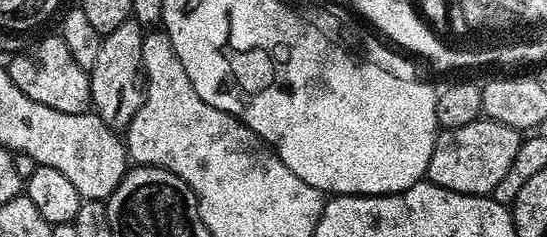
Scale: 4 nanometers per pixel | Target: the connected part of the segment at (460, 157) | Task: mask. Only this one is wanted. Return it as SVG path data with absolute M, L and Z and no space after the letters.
M485 118L468 122L468 126L439 131L426 176L429 183L444 186L453 192L489 196L493 193L496 182L504 178L508 166L512 166L516 150L520 150L523 139L523 133L519 129Z

